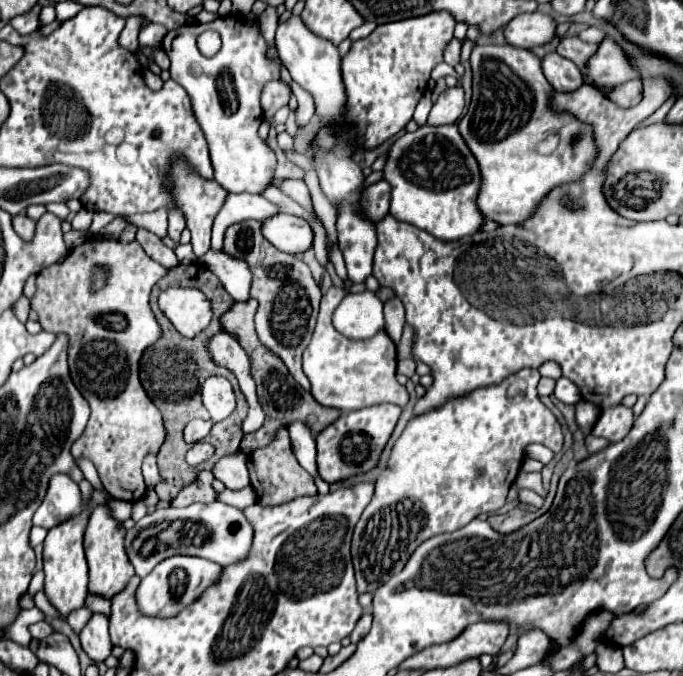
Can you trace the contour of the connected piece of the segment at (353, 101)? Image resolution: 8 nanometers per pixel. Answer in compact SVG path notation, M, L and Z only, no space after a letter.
M439 11L379 25L369 37L353 41L349 53L343 57L343 81L349 97L345 117L359 129L361 147L373 149L405 129L427 89L433 67L443 61L443 51L453 39L453 29L455 19L447 11Z

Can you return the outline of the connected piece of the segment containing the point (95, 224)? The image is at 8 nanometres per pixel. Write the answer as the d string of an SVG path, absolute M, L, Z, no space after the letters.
M95 212L90 226L92 233L97 233L110 223L116 216L105 212Z

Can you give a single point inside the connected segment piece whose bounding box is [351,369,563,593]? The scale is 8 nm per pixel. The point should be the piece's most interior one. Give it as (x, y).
(431, 485)

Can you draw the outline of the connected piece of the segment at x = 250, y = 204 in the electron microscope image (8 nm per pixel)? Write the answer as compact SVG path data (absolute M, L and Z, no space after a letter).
M229 193L221 211L215 217L215 223L213 223L211 248L218 250L223 247L223 233L229 225L247 221L247 219L263 221L275 213L279 213L279 209L273 207L273 203L269 203L261 195Z

